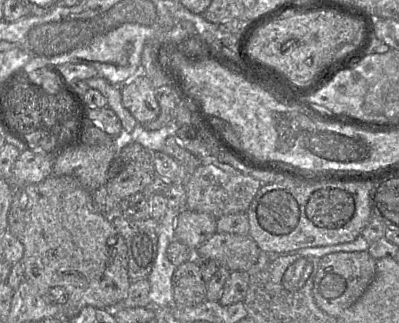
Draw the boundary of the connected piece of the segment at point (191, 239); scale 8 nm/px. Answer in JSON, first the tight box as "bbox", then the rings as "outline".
{"bbox":[175,209,217,250],"outline":[[[182,209],[176,218],[175,239],[196,250],[217,232],[213,215]]]}

